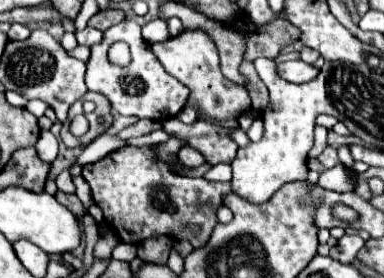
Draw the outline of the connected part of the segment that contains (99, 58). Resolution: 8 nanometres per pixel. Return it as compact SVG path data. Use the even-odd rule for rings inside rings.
M125 19L109 27L103 33L103 41L91 47L91 59L87 61L85 83L89 91L103 93L117 113L135 115L139 119L153 119L153 121L165 121L169 117L175 117L183 109L185 99L189 97L189 89L163 69L163 65L151 53L149 43L143 41L141 27L131 19ZM115 41L125 41L131 47L129 67L121 69L107 61L107 51Z

